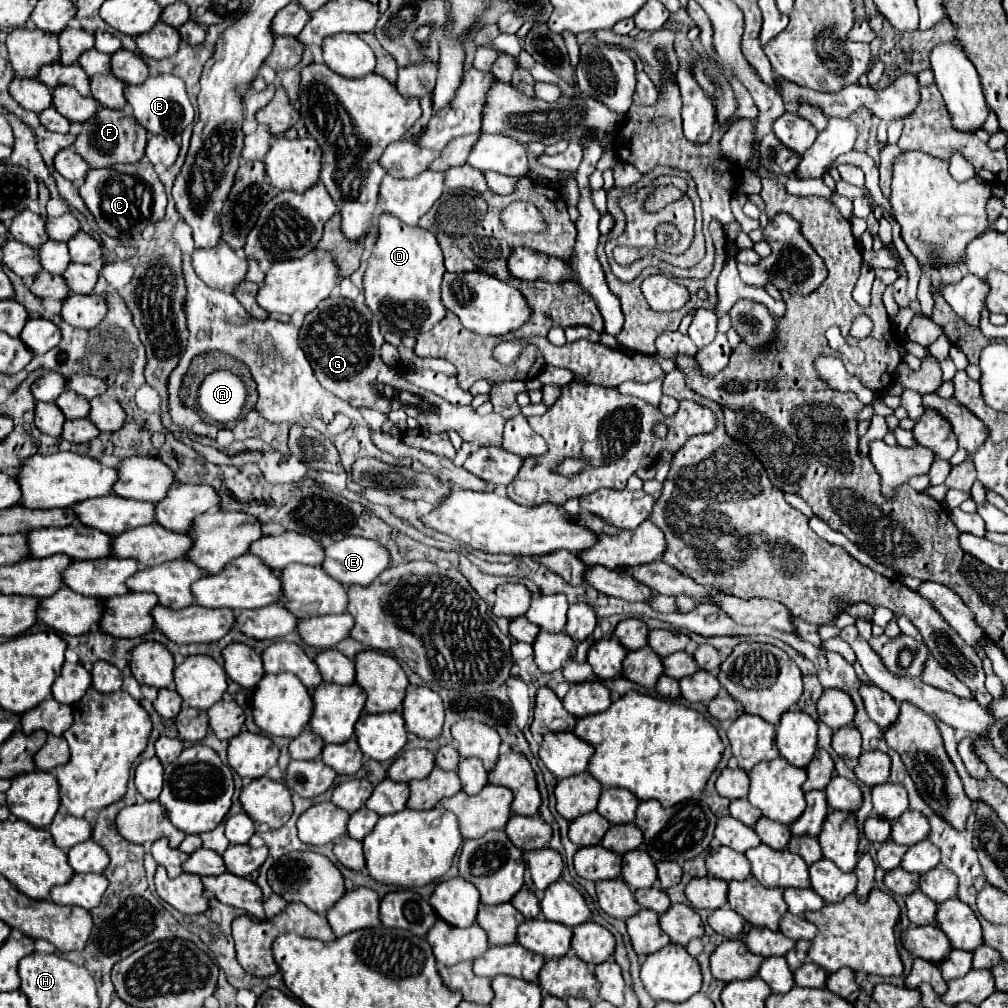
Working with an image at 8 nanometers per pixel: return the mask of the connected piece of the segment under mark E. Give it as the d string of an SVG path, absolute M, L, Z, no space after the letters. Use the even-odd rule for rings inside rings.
M349 536L325 548L323 570L343 586L369 586L389 566L389 550L369 538Z

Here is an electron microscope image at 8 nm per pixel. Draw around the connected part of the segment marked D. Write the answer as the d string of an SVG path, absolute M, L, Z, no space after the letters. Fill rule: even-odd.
M393 214L379 216L379 236L367 260L367 270L363 276L363 294L371 312L387 326L389 332L397 336L417 336L431 330L439 320L445 318L447 308L441 302L441 278L445 274L443 252L433 232L421 226L409 226L399 222Z

